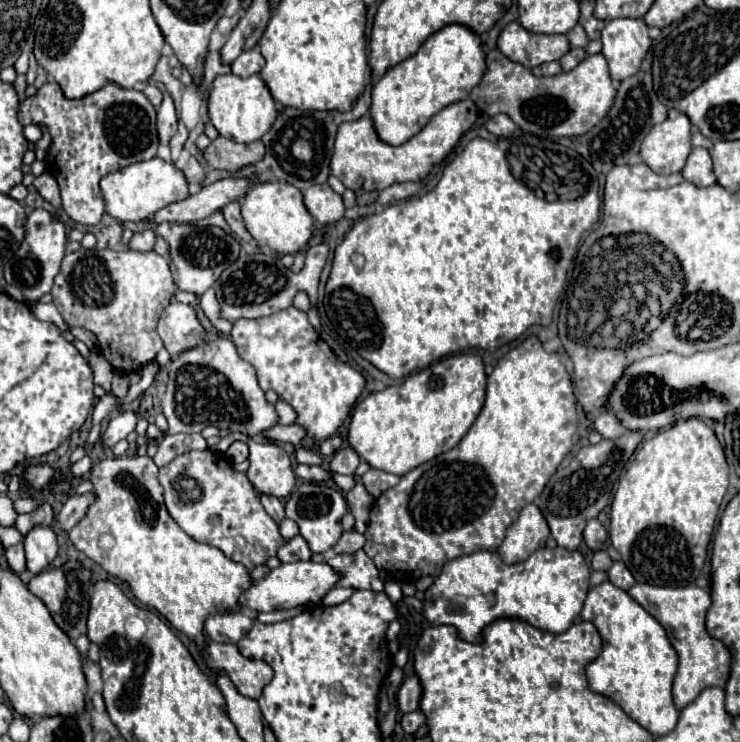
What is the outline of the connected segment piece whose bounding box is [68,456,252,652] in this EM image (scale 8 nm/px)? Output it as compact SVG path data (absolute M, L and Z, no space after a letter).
M148 456L110 458L94 464L90 470L90 482L94 484L98 498L88 508L88 514L68 532L68 536L80 552L98 562L108 574L128 582L134 596L142 604L156 608L178 632L194 640L198 650L204 652L208 640L204 620L214 612L234 612L240 608L238 598L252 584L250 570L226 558L218 548L192 540L168 514L162 498L162 486L156 478L158 466Z

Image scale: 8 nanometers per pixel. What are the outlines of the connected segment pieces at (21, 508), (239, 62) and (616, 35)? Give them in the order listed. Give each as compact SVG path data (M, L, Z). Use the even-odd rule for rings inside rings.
M18 498L14 502L14 508L18 514L24 514L24 512L34 512L34 508L38 508L38 500L34 498Z
M252 48L252 50L248 50L248 52L242 52L236 60L234 60L234 64L232 64L232 74L236 74L236 76L254 76L254 74L258 74L262 68L264 68L264 56L260 54L260 50L256 50L256 48Z
M616 18L610 20L602 30L602 54L608 60L610 76L620 82L638 72L652 38L642 18Z

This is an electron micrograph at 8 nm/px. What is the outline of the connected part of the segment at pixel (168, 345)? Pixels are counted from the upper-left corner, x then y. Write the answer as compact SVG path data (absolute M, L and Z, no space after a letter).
M172 302L158 320L158 334L164 342L164 348L172 356L176 356L180 352L186 352L202 344L206 330L198 322L192 306Z

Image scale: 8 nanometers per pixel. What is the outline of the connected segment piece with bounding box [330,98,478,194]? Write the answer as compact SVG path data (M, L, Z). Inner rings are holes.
M468 98L456 104L446 106L440 110L432 120L406 144L390 146L376 136L372 116L366 114L354 122L342 122L336 132L334 140L334 154L330 158L330 174L336 176L346 188L354 190L356 194L384 190L392 184L402 182L418 182L430 174L430 170L440 164L456 146L460 136L470 130L470 126L478 118L476 104Z

